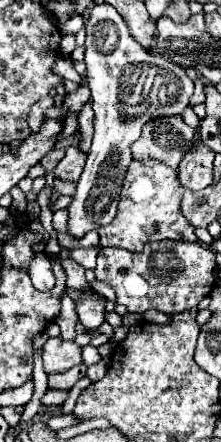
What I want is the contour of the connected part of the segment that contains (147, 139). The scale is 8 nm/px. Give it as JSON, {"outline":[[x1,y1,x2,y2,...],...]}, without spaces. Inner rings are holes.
{"outline":[[181,115,151,119,143,125,141,137,131,145,131,153,137,159,161,159,177,169,181,155,193,147,193,135,195,129,191,129]]}

